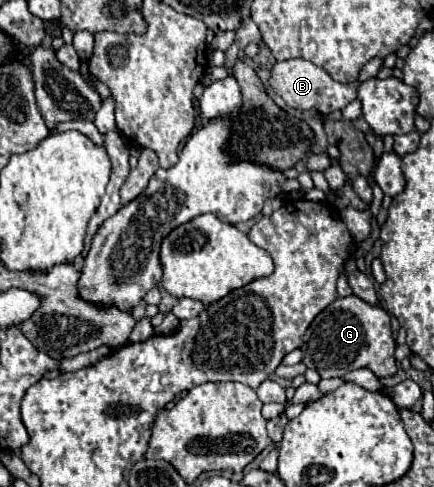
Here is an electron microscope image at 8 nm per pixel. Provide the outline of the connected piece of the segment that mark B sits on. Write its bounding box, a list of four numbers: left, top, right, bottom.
[269,59,381,115]

